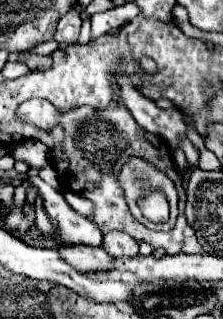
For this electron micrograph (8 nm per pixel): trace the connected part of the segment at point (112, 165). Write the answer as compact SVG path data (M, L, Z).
M30 99L18 107L18 117L22 121L34 123L44 131L52 131L58 125L64 129L64 141L60 147L50 149L50 161L58 173L58 179L66 189L92 201L94 211L92 215L88 215L88 219L94 221L102 233L114 229L126 231L130 237L138 241L146 241L154 249L156 247L166 249L168 255L180 253L186 217L178 217L174 229L170 231L150 231L130 215L130 209L126 205L124 189L118 183L118 171L122 169L122 161L128 161L130 157L140 157L144 161L150 161L158 171L166 173L168 179L178 189L182 189L182 173L174 165L172 149L168 147L168 143L162 137L142 129L124 105L118 107L118 103L110 103L106 109L82 105L82 107L72 107L64 113L58 111L54 105L50 105L46 99Z

